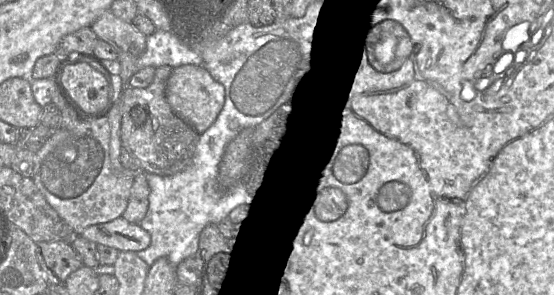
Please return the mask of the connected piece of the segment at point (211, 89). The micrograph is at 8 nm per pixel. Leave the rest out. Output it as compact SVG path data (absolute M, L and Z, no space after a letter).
M184 64L173 69L167 80L165 96L173 112L199 134L216 120L225 102L225 88L203 65Z

